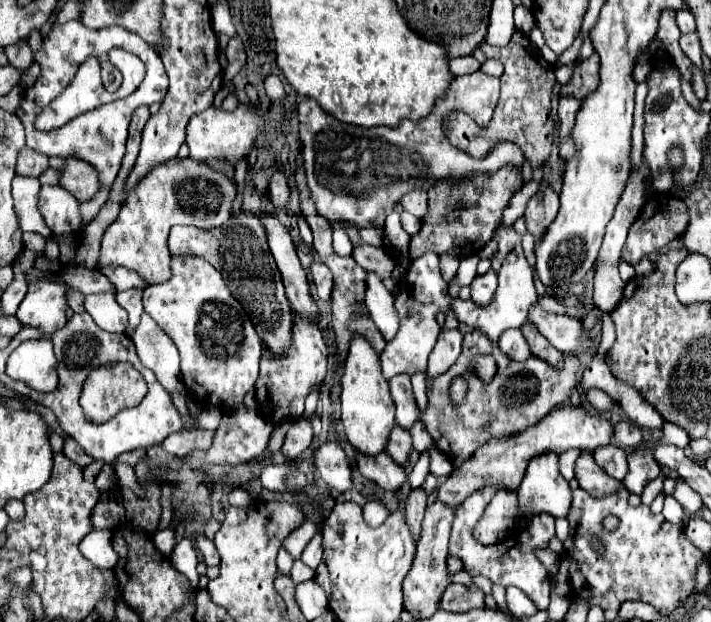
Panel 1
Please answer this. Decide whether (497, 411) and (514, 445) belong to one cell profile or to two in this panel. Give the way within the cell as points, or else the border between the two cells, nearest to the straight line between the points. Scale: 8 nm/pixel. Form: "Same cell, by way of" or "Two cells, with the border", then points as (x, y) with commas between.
Two cells, with the border (463, 465), (474, 456), (474, 453), (479, 448), (488, 444), (491, 440), (516, 436), (544, 420), (545, 416), (548, 416), (549, 412), (555, 409)

